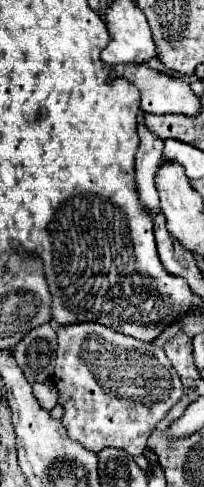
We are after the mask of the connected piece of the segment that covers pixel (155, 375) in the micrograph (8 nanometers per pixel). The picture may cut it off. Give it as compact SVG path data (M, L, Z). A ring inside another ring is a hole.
M97 322L59 326L57 338L59 348L53 384L59 392L57 402L63 408L61 424L67 428L69 438L79 442L83 448L91 452L101 452L103 448L119 448L131 456L143 454L147 438L183 394L181 380L173 370L165 352L151 342L137 342L133 338L117 334L115 330L105 330L105 326Z

